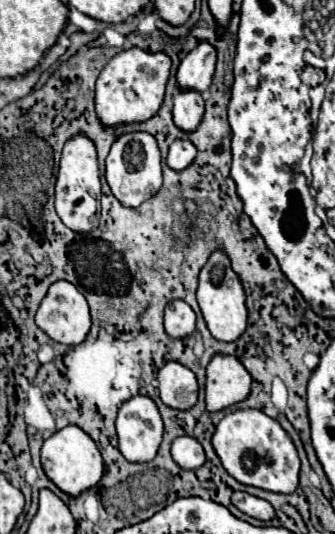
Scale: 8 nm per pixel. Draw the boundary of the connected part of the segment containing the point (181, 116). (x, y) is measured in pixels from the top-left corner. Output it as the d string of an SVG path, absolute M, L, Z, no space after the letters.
M193 90L179 92L173 104L173 122L183 132L195 132L203 120L203 98Z

